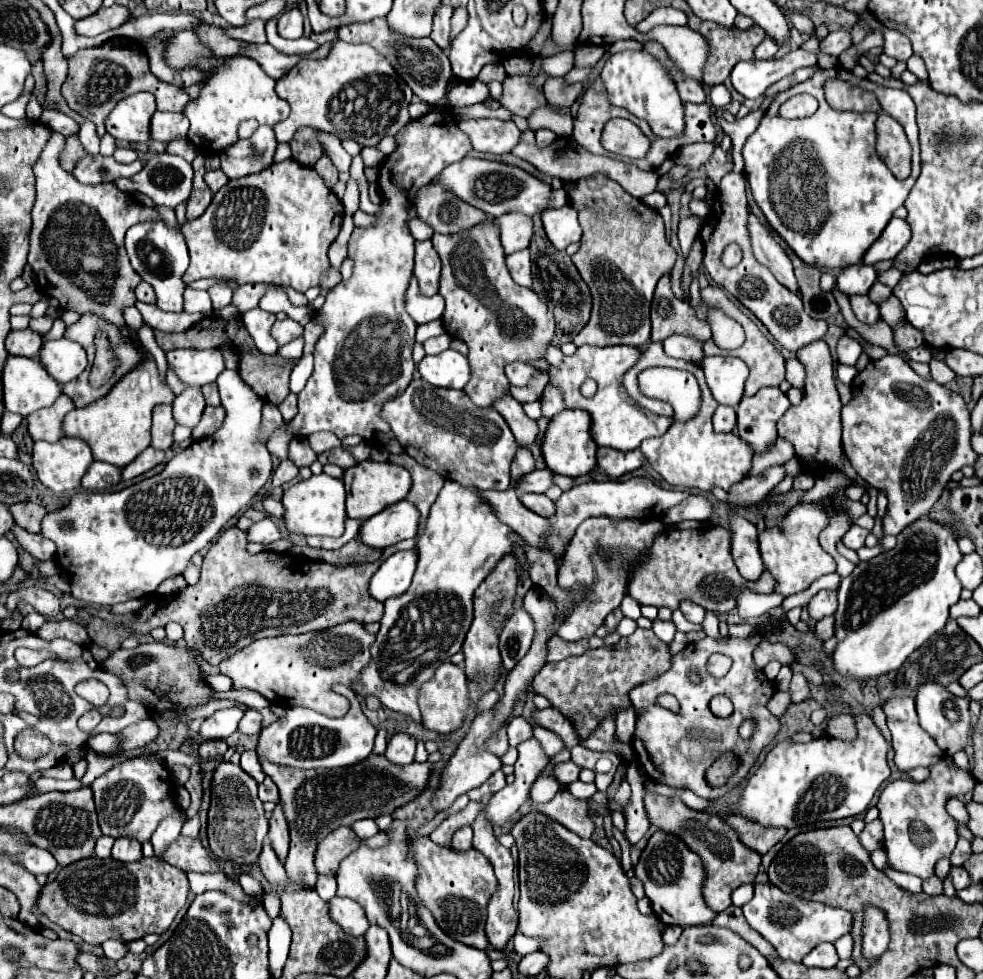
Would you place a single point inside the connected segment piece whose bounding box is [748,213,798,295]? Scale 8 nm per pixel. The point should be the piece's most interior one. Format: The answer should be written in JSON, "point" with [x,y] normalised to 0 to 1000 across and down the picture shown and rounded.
{"point":[780,255]}

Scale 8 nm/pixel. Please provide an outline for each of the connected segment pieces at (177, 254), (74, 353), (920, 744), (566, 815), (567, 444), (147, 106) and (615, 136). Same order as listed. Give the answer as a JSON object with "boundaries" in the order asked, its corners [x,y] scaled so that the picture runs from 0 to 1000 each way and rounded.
{"boundaries":[[[[151,226],[151,228],[140,228],[134,230],[128,238],[128,256],[132,263],[134,273],[138,275],[138,279],[151,287],[161,303],[161,314],[165,318],[173,318],[173,320],[185,320],[187,318],[187,307],[185,307],[185,299],[187,299],[187,287],[185,281],[191,275],[191,254],[189,254],[189,246],[187,240],[179,234],[169,232],[167,226]]],[[[67,344],[59,348],[47,348],[41,356],[41,369],[61,391],[77,387],[90,373],[85,354]]],[[[905,714],[899,718],[899,728],[907,749],[907,763],[911,769],[909,779],[916,788],[948,783],[960,773],[952,757],[936,743],[930,714]]],[[[570,806],[566,814],[553,822],[541,820],[541,826],[560,832],[564,839],[576,843],[590,855],[600,857],[604,851],[604,839],[598,832],[598,818],[584,814],[578,806]]],[[[576,418],[568,424],[562,426],[555,444],[553,444],[553,455],[551,455],[551,465],[555,475],[568,483],[568,485],[578,485],[578,487],[590,487],[600,483],[606,477],[606,461],[608,455],[602,448],[600,442],[600,422],[592,418]]],[[[136,95],[114,111],[108,122],[108,134],[128,146],[153,144],[153,122],[159,113],[155,95]]],[[[621,122],[612,134],[612,150],[639,162],[655,162],[661,152],[661,142],[643,124]]]]}

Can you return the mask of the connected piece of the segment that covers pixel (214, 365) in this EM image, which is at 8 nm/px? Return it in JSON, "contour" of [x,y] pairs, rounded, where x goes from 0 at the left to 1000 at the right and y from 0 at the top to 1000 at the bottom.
{"contour":[[[177,356],[169,361],[171,371],[189,393],[218,391],[230,377],[226,361],[222,356]]]}

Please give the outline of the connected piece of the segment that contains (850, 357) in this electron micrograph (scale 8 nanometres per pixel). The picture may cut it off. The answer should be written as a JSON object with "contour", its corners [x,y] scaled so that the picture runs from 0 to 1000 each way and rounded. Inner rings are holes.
{"contour":[[[857,342],[855,348],[852,348],[851,370],[863,374],[869,374],[875,361],[877,361],[877,354],[873,348],[869,348],[867,344],[863,342]]]}

